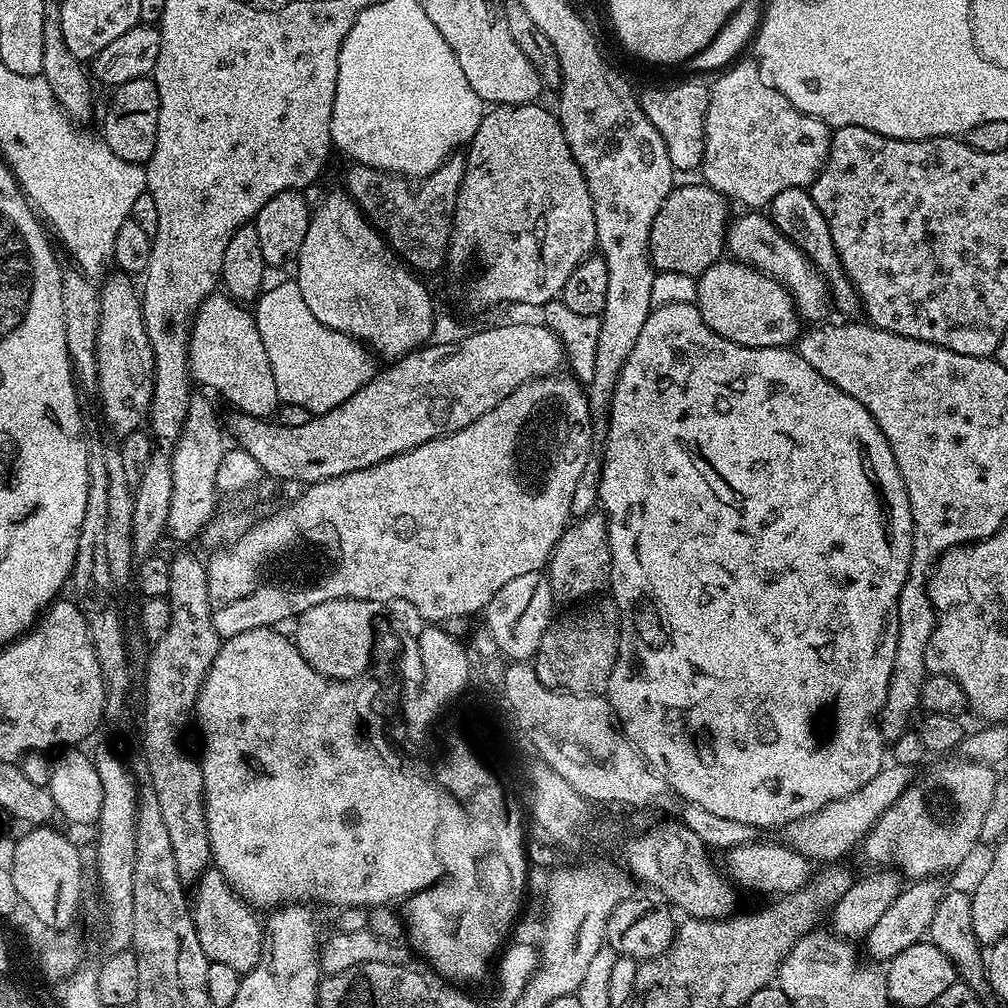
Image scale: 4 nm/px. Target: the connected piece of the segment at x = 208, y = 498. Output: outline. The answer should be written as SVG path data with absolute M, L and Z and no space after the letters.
M193 393L188 407L187 422L171 451L173 479L170 512L167 514L167 533L178 540L190 540L203 531L215 515L218 497L218 466L224 462L226 442L220 432L214 408L208 397Z

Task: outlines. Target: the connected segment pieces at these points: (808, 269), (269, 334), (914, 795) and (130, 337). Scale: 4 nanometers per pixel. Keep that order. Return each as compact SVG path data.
M748 210L745 216L731 221L728 226L727 251L731 259L739 260L741 264L748 264L760 272L771 276L773 280L785 288L796 303L796 310L808 322L824 322L829 319L828 308L833 307L832 293L828 290L828 282L822 273L813 266L807 254L803 252L763 211Z
M294 280L269 285L257 297L253 316L282 404L296 404L312 415L320 415L352 397L376 373L367 347L352 336L319 322Z
M944 758L941 764L933 768L925 767L924 773L917 775L912 784L878 818L875 826L869 830L862 841L864 856L872 863L872 866L887 866L895 870L901 877L909 881L927 880L939 877L940 872L948 872L956 868L975 848L980 844L982 834L982 821L986 819L986 810L990 810L990 802L994 798L994 786L998 776L993 769L986 764L979 764L973 760L963 758Z
M122 274L105 279L106 284L100 288L100 318L98 342L96 344L96 365L98 366L96 392L100 394L102 412L109 426L125 436L137 431L147 419L147 414L152 406L153 398L153 350L150 346L149 336L146 334L144 316L141 314L139 295L133 290L129 280Z

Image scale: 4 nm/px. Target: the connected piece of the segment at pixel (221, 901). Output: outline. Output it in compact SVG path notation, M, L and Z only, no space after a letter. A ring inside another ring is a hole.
M214 866L200 875L194 888L196 893L193 891L190 896L192 921L196 927L198 942L202 942L202 950L208 961L223 962L225 966L230 966L241 974L254 970L254 966L260 964L260 956L264 953L266 932L252 905L246 903L228 885L228 879Z

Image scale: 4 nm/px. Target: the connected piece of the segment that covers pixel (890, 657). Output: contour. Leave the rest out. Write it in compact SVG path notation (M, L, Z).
M695 303L653 307L652 313L646 318L646 326L642 326L642 334L638 334L638 342L634 342L634 350L630 350L630 358L622 366L622 374L616 383L616 396L608 412L608 441L604 443L604 459L600 461L598 504L608 518L608 545L612 555L610 596L615 600L620 616L619 654L615 660L614 670L611 671L606 698L621 732L676 793L684 800L703 806L708 813L744 822L746 825L754 825L758 830L764 828L778 830L798 818L805 817L806 814L821 809L828 802L837 801L838 798L844 798L861 789L881 771L886 760L886 742L884 744L882 740L878 719L880 710L885 704L890 671L893 670L897 649L898 596L904 580L908 577L908 567L912 561L912 511L908 501L908 491L896 465L894 454L878 422L874 422L874 418L868 413L866 406L862 406L862 402L850 398L850 394L838 390L838 386L822 378L822 374L818 374L818 370L814 370L814 366L810 366L810 362L806 362L806 358L802 358L791 347L738 346L714 334L714 330L710 330L710 326L706 326L706 322L700 317Z

